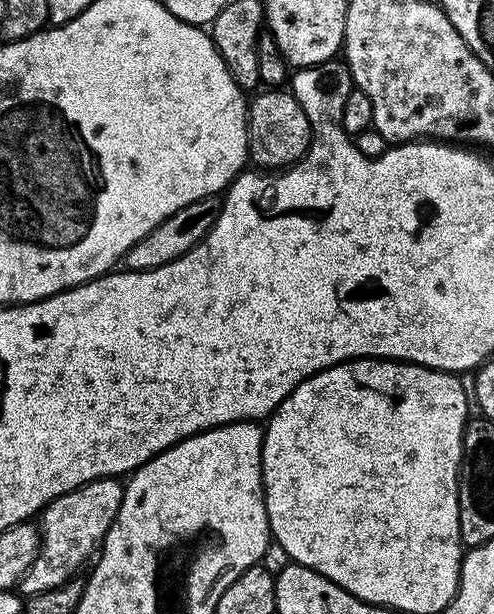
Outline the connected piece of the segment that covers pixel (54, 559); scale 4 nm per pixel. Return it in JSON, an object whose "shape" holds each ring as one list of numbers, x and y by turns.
{"shape":[[105,476,68,494,60,494,60,498,56,498,42,509,42,545,32,566,28,566,22,580,16,585,17,591,23,597,44,594,44,590,56,590,56,586,75,579,79,575,78,571,86,563,91,563,92,557,101,549,102,539,108,534,112,522,116,522,116,514,120,514,123,487,121,479]]}

